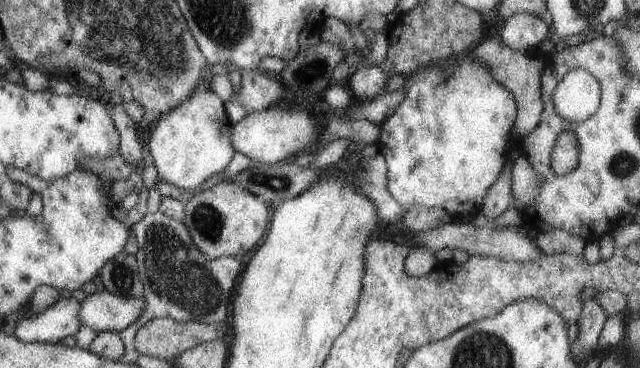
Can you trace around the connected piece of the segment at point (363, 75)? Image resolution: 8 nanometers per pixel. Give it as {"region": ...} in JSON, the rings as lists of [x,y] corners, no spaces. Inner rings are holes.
{"region":[[[358,66],[357,72],[349,75],[349,89],[359,102],[372,100],[384,90],[387,76],[379,66]]]}

